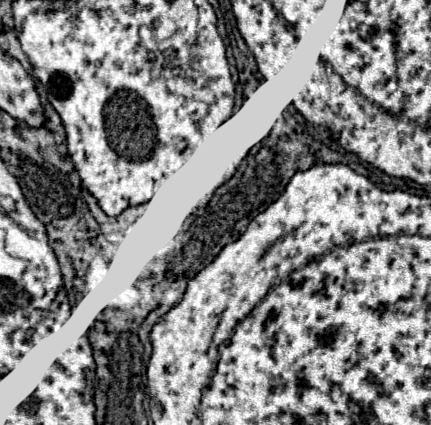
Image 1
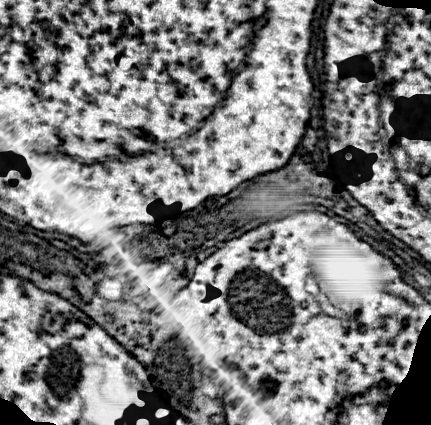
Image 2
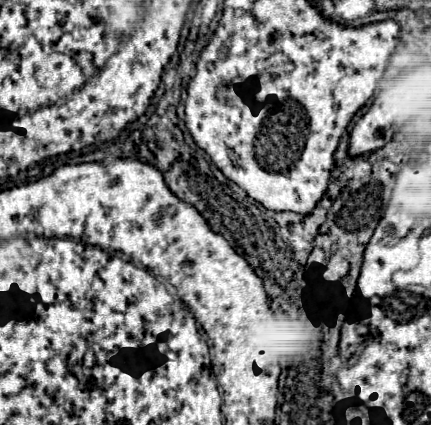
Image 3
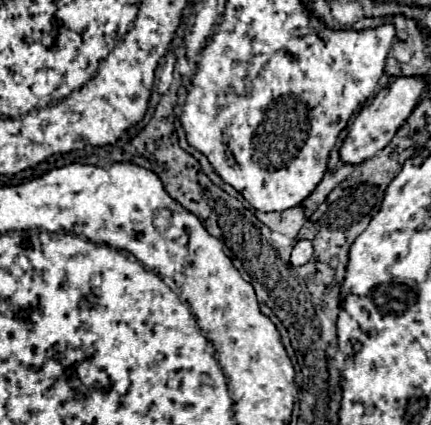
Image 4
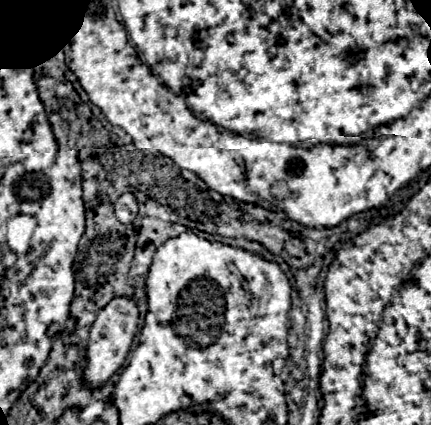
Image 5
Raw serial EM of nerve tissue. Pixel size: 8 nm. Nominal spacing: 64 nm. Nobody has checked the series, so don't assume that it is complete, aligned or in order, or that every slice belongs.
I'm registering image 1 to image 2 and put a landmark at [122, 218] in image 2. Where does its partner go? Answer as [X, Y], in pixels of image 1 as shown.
[187, 305]

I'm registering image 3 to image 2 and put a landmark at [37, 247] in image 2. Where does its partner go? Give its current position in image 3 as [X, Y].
[300, 368]

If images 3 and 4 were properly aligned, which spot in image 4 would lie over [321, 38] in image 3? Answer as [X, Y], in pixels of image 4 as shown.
[323, 33]

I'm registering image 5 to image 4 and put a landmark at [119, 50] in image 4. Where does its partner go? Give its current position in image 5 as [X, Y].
[367, 334]

